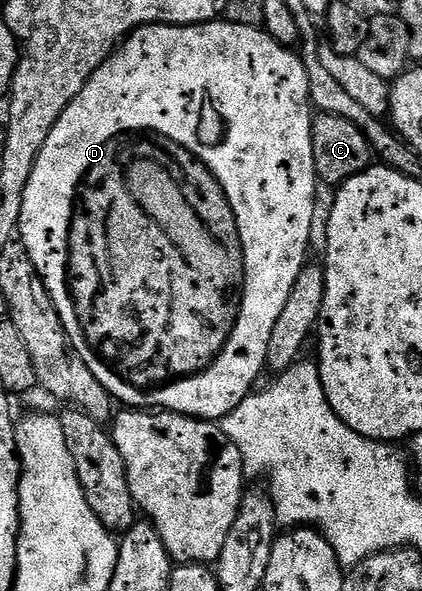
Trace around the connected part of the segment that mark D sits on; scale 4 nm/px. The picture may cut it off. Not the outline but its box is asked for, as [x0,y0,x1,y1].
[17,18,317,422]

